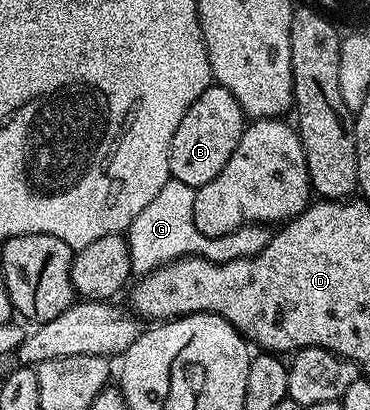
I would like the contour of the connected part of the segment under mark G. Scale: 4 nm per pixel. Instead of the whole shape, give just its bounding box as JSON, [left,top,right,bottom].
[124,180,270,276]

